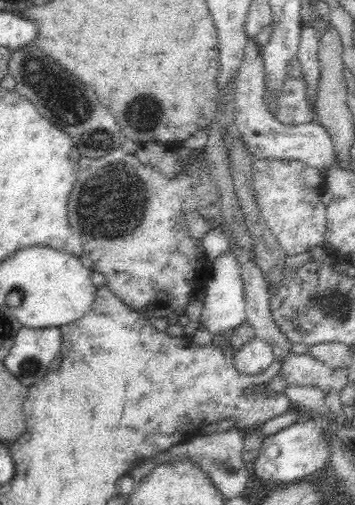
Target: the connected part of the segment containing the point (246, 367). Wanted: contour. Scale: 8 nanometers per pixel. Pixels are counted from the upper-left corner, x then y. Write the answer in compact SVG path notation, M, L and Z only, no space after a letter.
M255 337L234 353L234 368L241 375L259 375L269 369L274 357L271 344Z

